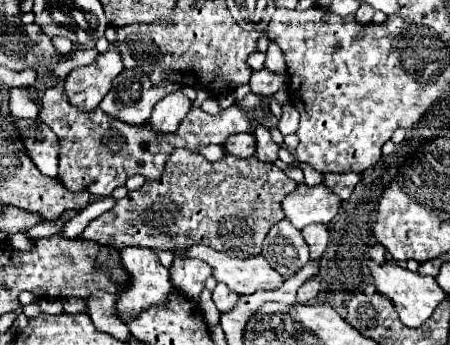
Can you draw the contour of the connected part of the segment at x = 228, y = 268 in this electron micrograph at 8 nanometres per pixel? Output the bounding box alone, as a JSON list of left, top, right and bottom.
[170,245,284,295]

